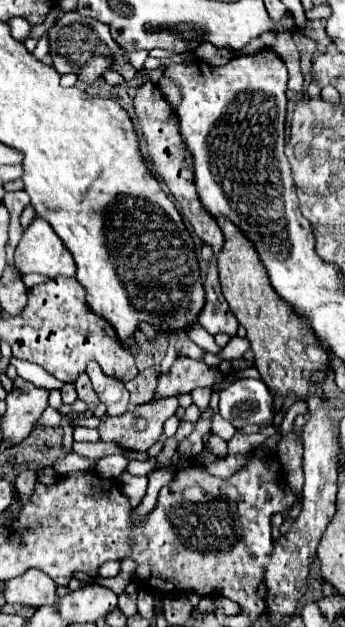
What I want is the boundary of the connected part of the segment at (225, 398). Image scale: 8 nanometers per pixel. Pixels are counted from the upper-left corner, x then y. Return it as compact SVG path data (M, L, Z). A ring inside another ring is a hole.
M235 380L229 388L221 390L219 396L219 414L235 428L249 424L271 424L273 420L273 394L261 380Z

